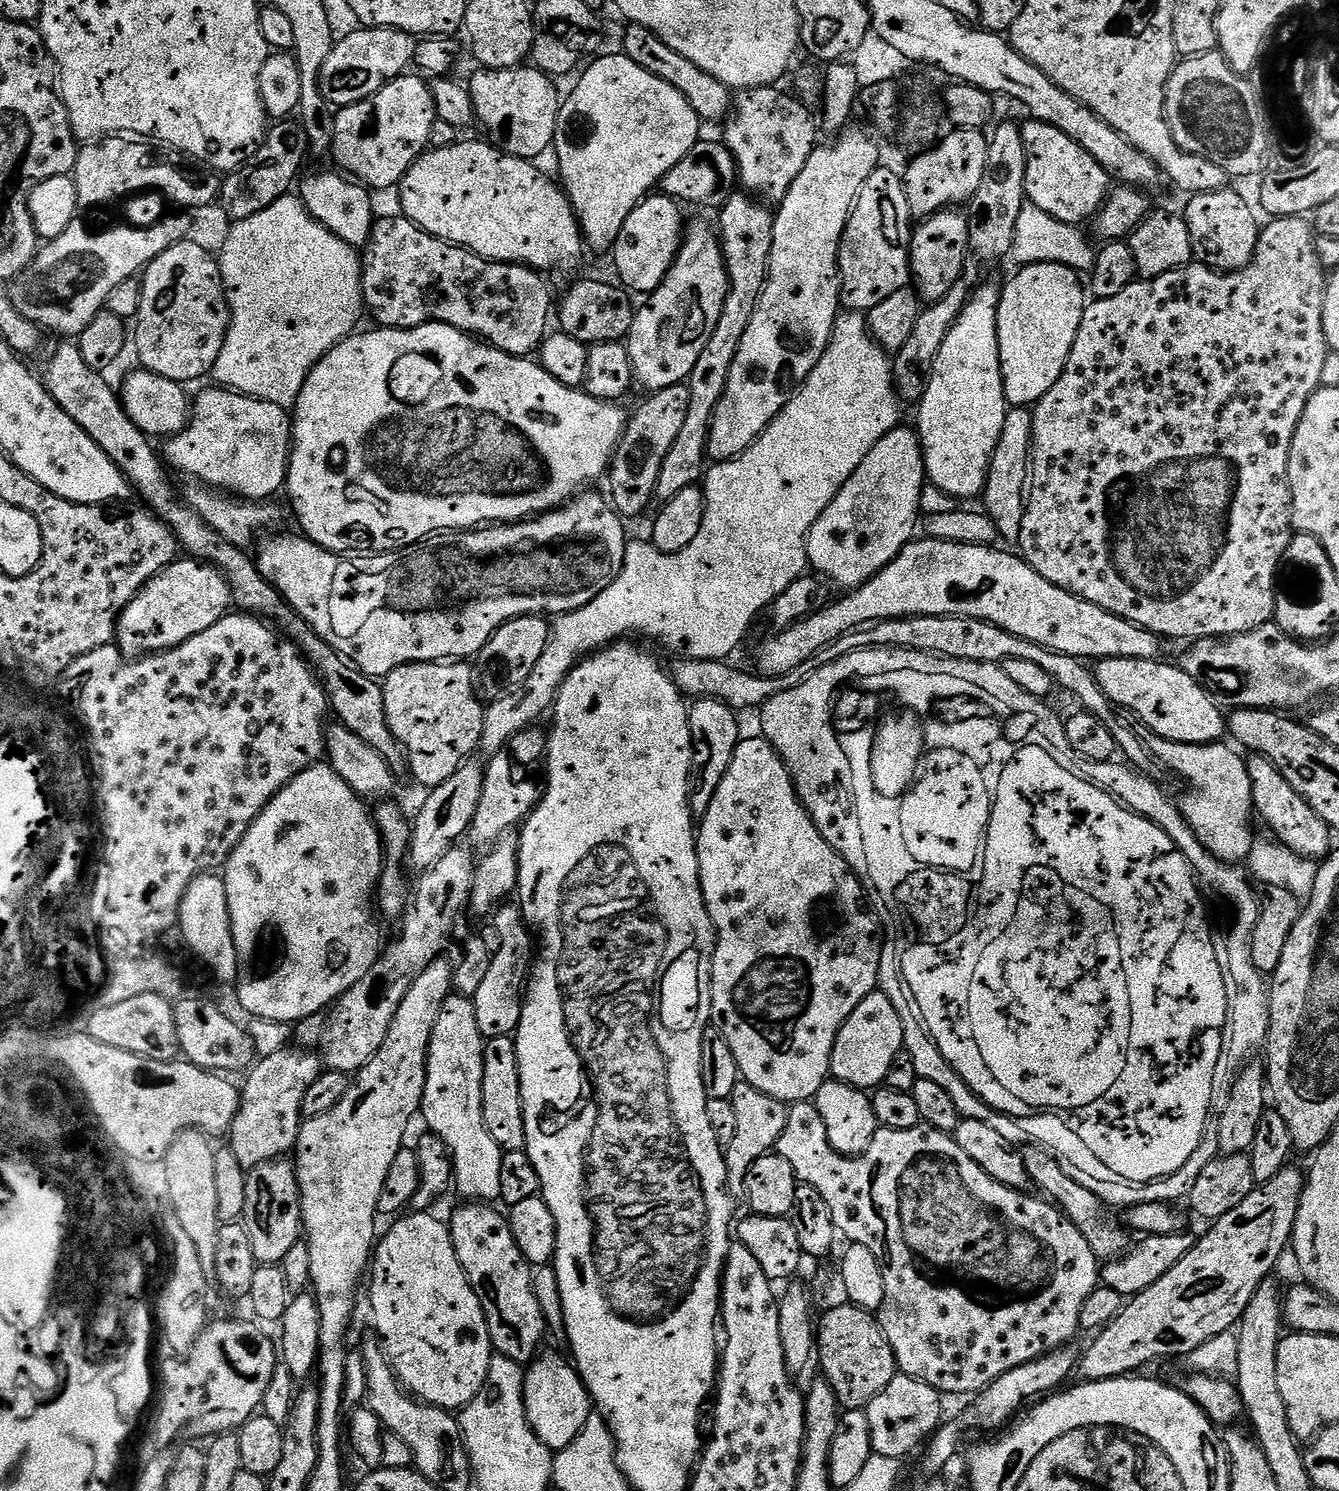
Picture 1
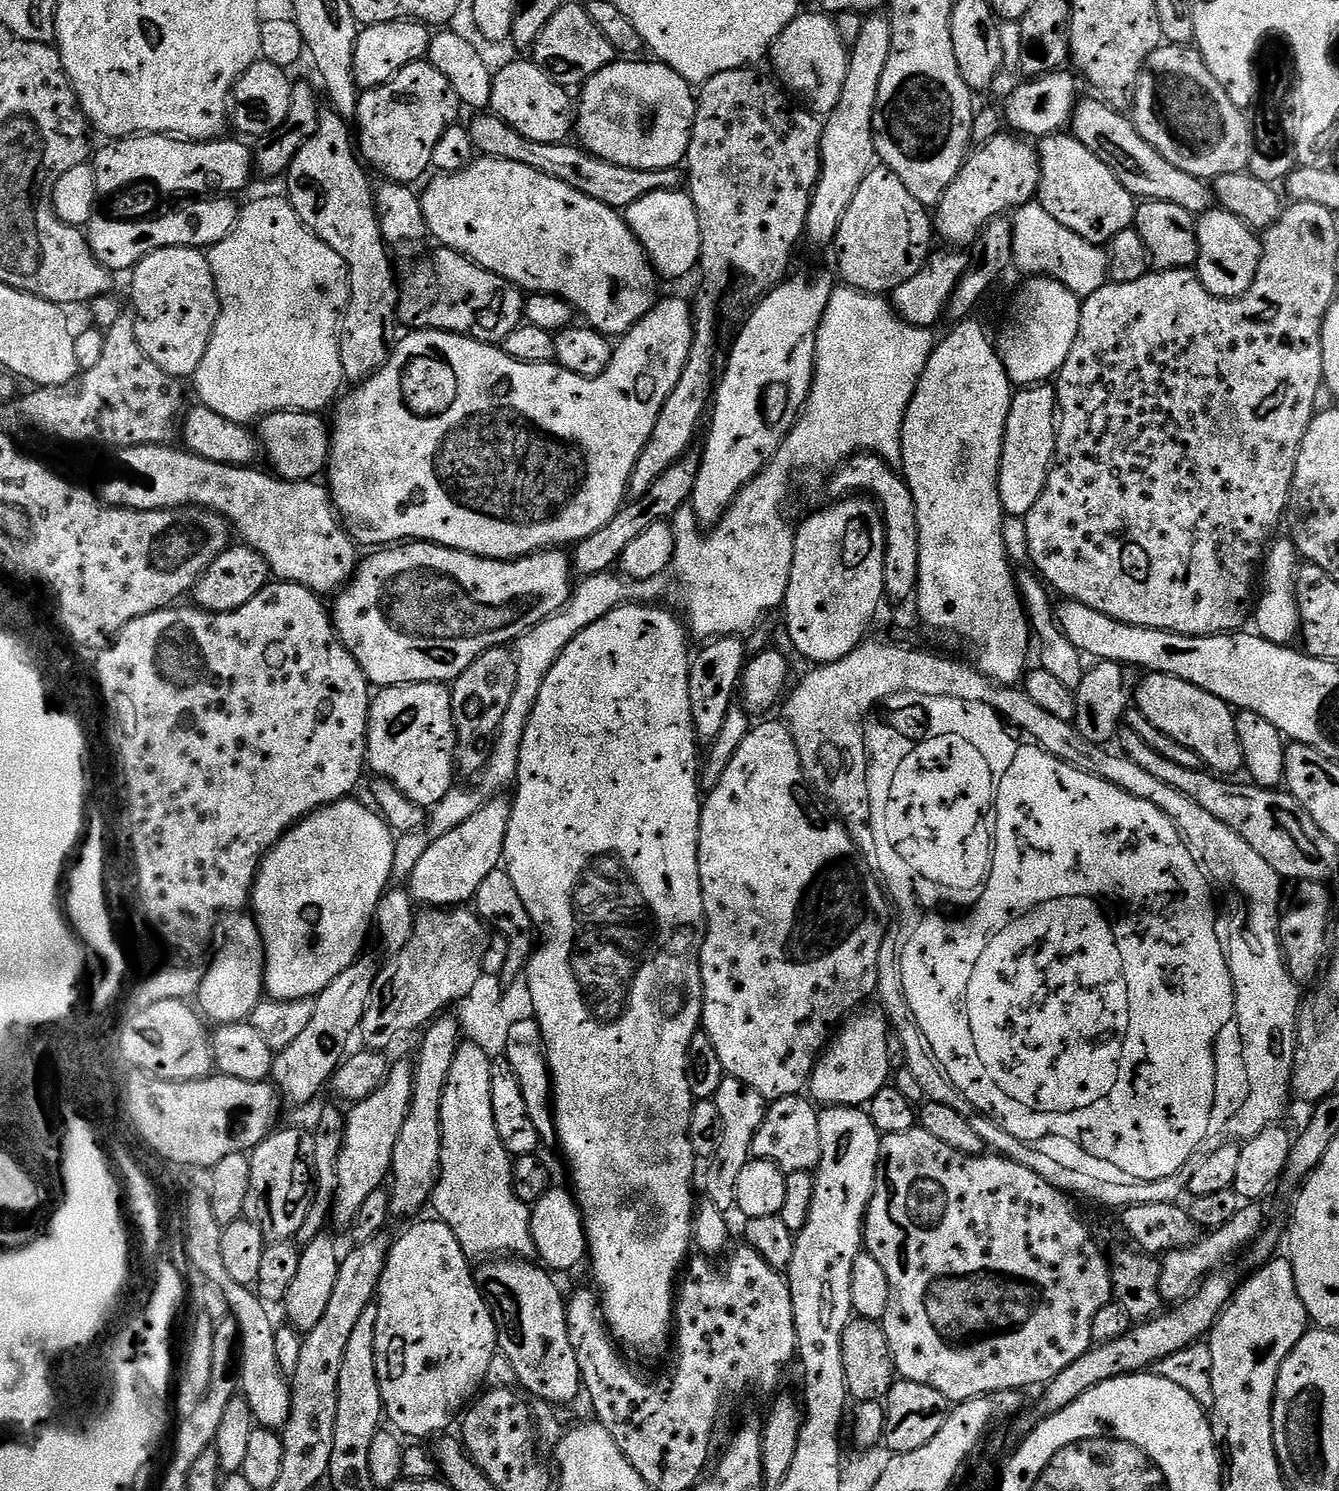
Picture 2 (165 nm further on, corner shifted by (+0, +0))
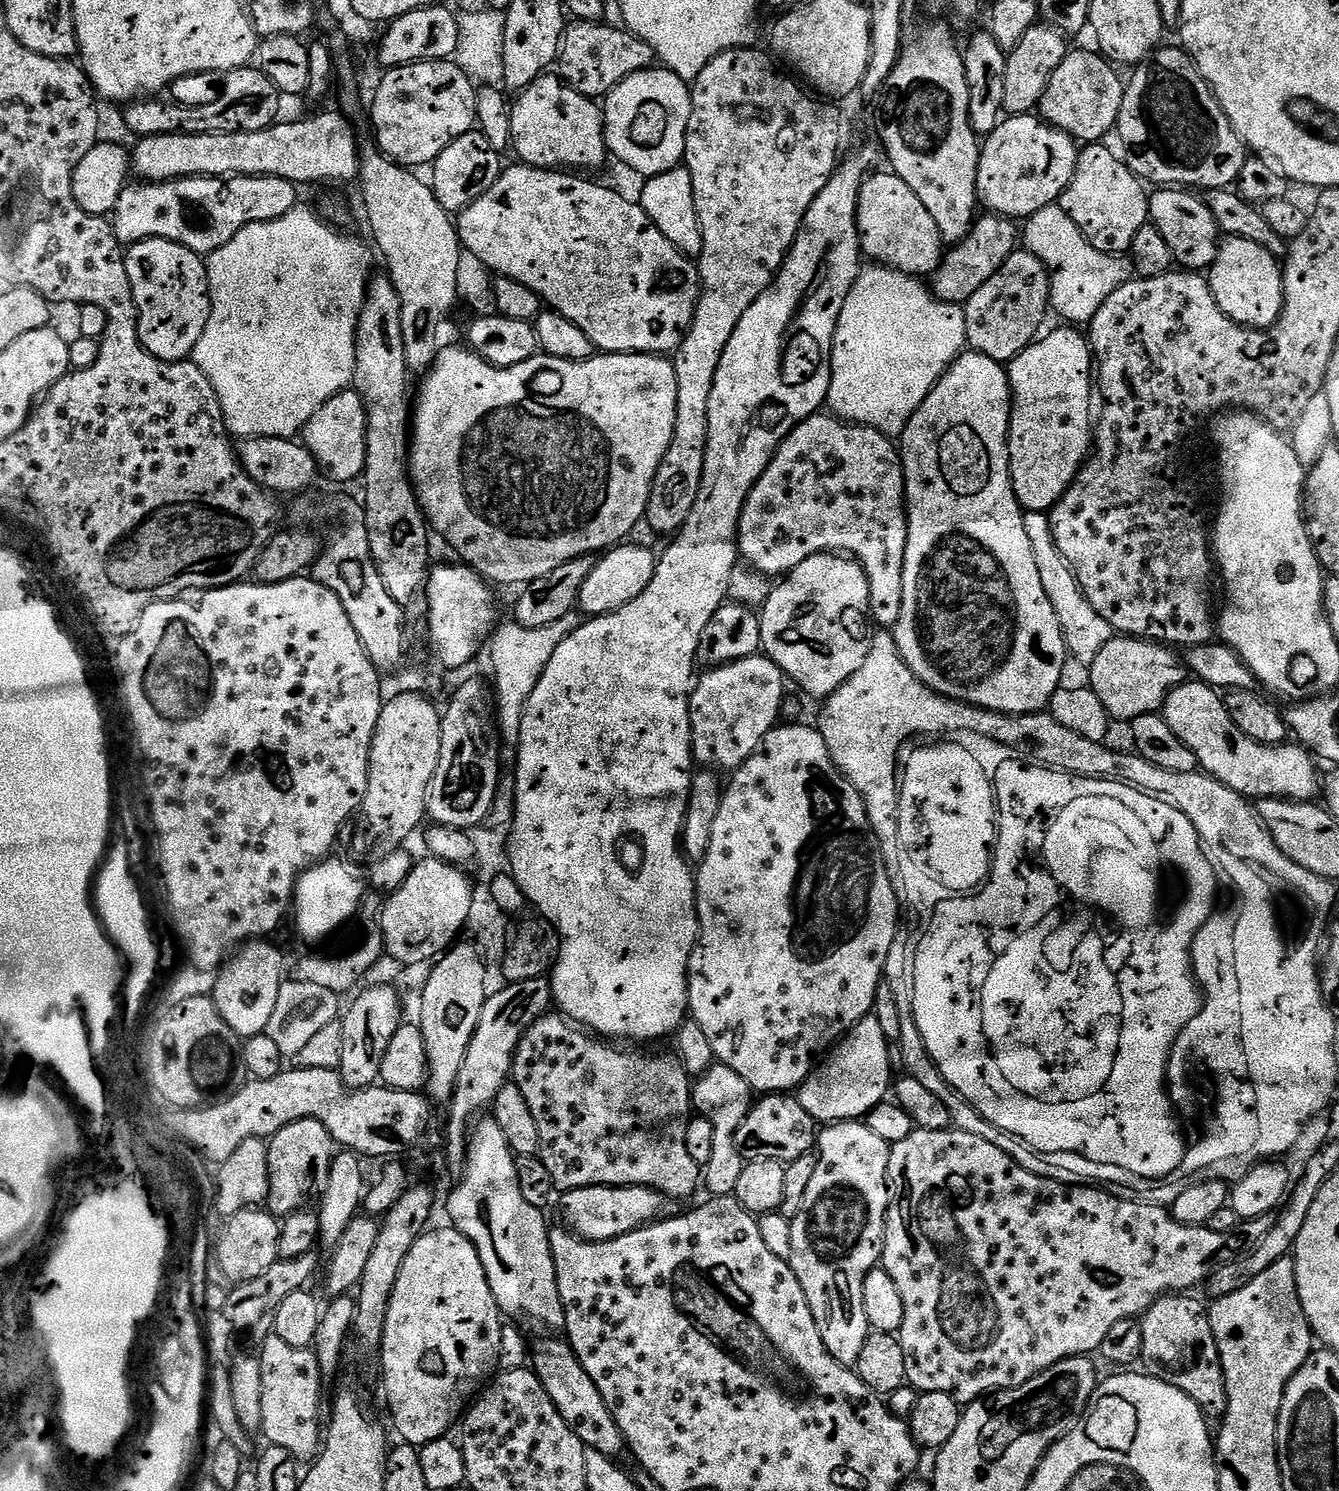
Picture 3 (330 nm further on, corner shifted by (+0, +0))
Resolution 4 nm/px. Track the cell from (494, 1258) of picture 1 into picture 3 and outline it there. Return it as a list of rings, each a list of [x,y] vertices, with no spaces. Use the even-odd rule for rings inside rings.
[[[563,1339],[540,1340],[531,1345],[530,1368],[536,1373],[546,1394],[550,1394],[550,1402],[558,1410],[558,1414],[578,1434],[585,1449],[601,1452],[604,1456],[620,1458],[625,1455],[626,1445],[610,1410],[606,1410],[606,1402],[602,1402],[602,1394],[598,1394],[598,1386],[590,1382],[590,1374],[582,1370],[574,1350]]]

